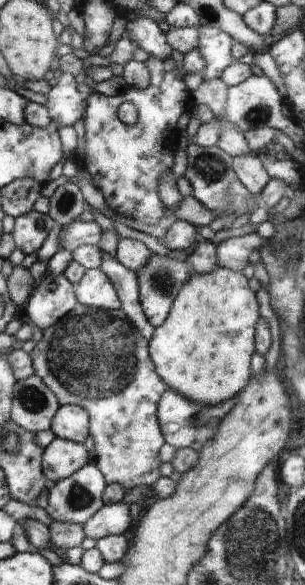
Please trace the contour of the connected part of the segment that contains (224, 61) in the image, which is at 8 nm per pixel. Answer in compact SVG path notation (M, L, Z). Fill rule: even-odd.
M200 24L197 29L199 32L197 48L202 53L204 62L206 62L203 80L221 78L226 67L234 62L231 54L231 46L234 40L229 34L211 24L208 26Z

